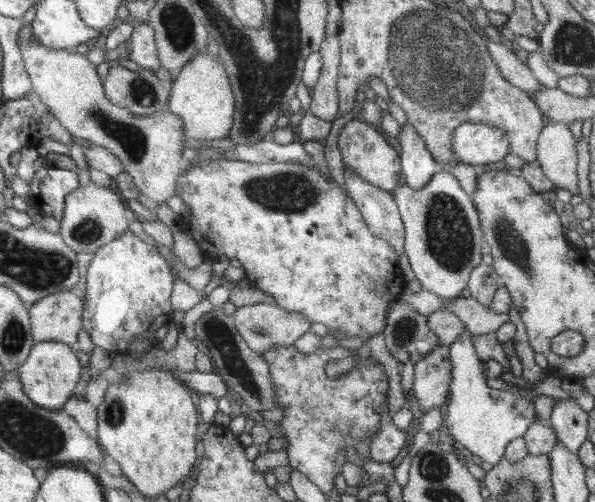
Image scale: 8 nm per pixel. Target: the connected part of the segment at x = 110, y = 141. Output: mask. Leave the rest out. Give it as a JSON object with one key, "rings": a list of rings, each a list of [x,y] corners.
{"rings":[[[31,16],[25,19],[19,32],[19,47],[24,68],[39,99],[72,136],[106,148],[120,159],[125,172],[132,176],[139,192],[149,198],[151,206],[167,203],[177,191],[177,178],[188,168],[182,157],[187,138],[182,119],[168,109],[138,116],[112,104],[106,98],[96,65],[86,55],[76,53],[75,49],[49,49],[33,34]]]}

